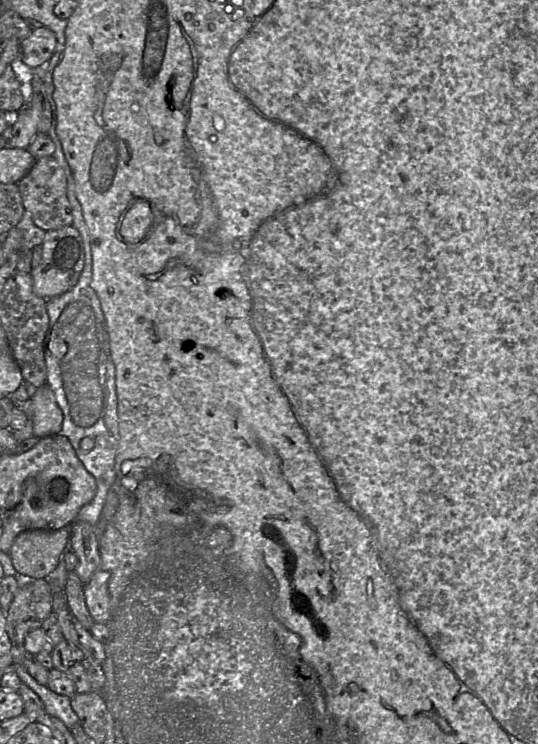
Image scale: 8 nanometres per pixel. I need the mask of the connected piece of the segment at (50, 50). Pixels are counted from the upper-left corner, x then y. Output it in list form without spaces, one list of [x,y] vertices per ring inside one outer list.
[[[35,25],[30,35],[20,41],[19,67],[25,70],[46,65],[55,53],[56,46],[54,32],[42,25]]]

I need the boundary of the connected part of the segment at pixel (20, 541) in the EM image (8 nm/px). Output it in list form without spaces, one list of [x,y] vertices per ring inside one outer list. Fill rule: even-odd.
[[[70,527],[20,533],[9,551],[15,570],[34,580],[46,578],[57,568],[69,540]]]

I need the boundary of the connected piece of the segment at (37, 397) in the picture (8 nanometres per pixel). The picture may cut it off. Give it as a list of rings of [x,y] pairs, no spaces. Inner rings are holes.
[[[43,385],[29,398],[33,405],[33,434],[38,438],[58,435],[62,428],[63,412],[53,391]]]

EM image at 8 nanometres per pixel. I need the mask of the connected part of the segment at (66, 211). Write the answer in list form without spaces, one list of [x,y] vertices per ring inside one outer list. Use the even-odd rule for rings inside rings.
[[[53,156],[36,159],[30,171],[17,183],[22,204],[36,226],[44,231],[72,225],[72,207],[67,197],[67,179],[63,168]]]

